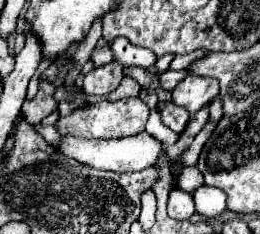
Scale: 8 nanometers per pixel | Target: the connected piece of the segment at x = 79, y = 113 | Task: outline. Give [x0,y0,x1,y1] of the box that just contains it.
[55,98,150,138]

